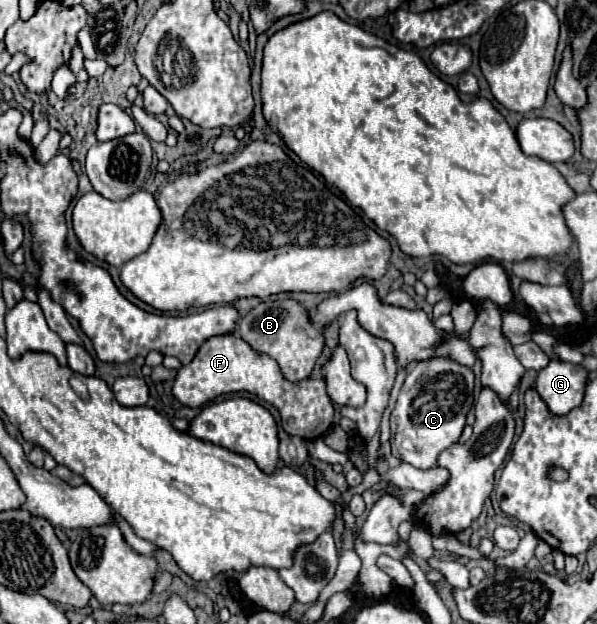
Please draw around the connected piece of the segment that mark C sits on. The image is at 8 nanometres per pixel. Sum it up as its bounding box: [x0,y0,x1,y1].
[391,357,473,469]

